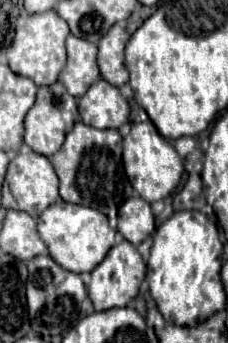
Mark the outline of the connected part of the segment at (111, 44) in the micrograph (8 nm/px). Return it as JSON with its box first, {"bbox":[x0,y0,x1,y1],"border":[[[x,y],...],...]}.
{"bbox":[97,24,129,88],"border":[[[115,24],[99,40],[97,64],[99,64],[101,76],[117,88],[129,80],[129,72],[125,68],[125,44],[127,44],[127,40],[129,40],[129,34],[119,24]]]}

